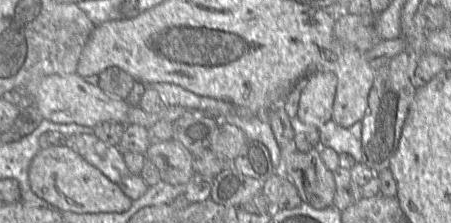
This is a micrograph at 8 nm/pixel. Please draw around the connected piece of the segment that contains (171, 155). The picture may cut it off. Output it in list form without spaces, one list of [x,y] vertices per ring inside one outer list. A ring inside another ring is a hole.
[[[173,138],[151,143],[145,155],[159,170],[161,181],[168,184],[186,185],[195,174],[191,152]]]

